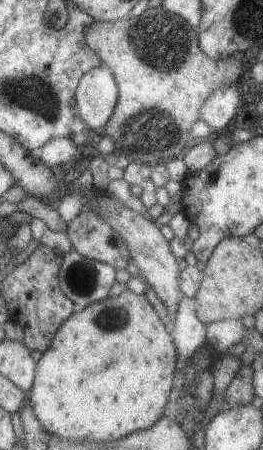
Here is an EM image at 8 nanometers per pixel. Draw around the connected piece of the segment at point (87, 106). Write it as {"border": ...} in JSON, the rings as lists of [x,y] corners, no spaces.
{"border":[[[106,66],[92,68],[82,75],[75,99],[82,120],[92,132],[103,130],[118,104],[119,86]]]}

